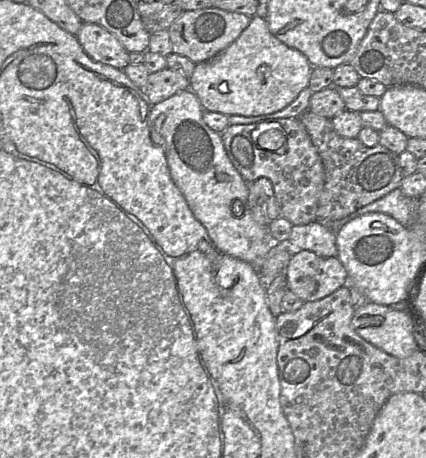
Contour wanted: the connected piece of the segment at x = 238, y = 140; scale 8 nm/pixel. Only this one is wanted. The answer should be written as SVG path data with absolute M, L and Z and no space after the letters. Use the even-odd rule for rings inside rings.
M278 118L252 124L229 125L221 138L229 159L246 182L255 182L259 178L271 181L281 217L293 226L316 221L325 182L324 168L317 148L300 118ZM269 129L279 129L285 133L287 149L284 153L279 154L259 147L258 137Z

